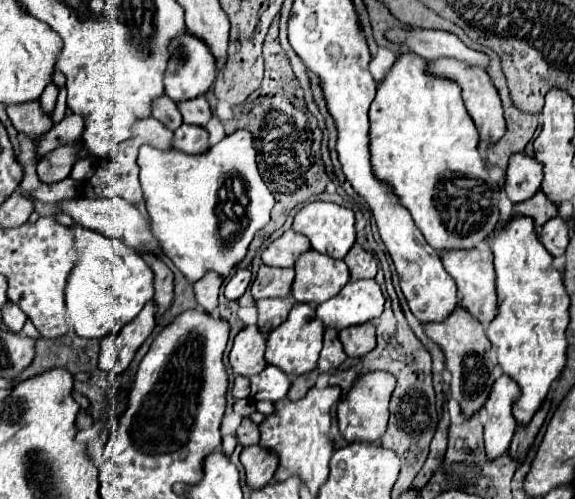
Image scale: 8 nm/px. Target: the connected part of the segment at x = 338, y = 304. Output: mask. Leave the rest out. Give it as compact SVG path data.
M375 280L347 282L347 286L331 300L317 306L317 318L335 330L365 324L383 312L383 292Z

